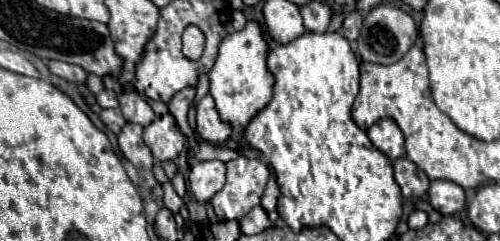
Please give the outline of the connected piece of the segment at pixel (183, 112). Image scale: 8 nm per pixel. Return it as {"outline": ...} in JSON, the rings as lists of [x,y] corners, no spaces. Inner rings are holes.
{"outline":[[[189,86],[189,88],[181,90],[181,92],[177,92],[177,94],[171,98],[171,102],[169,102],[169,112],[175,116],[179,128],[181,128],[183,134],[187,134],[187,136],[191,134],[191,128],[189,128],[189,124],[187,124],[187,110],[189,110],[193,98],[195,98],[195,86]]]}

